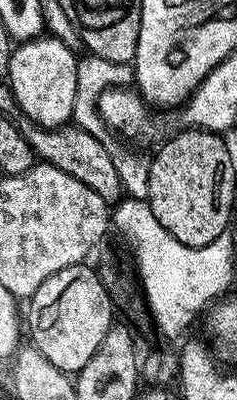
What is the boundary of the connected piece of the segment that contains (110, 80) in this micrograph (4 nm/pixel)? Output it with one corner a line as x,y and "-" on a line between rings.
91,54
85,57
86,58
81,57
77,61
78,79
74,98
74,110
72,111
73,125
82,130
86,130
88,134
92,134
94,138
98,139
109,152
115,153
113,162
116,166
116,170
118,170
120,187
123,193
129,199
147,200
149,196
149,163
147,159
145,158
144,160
142,157
128,152
124,154
118,152
117,137
113,134
103,118
101,118
99,110
99,99
105,89
123,87
129,85
133,81
133,67
130,64
112,63

